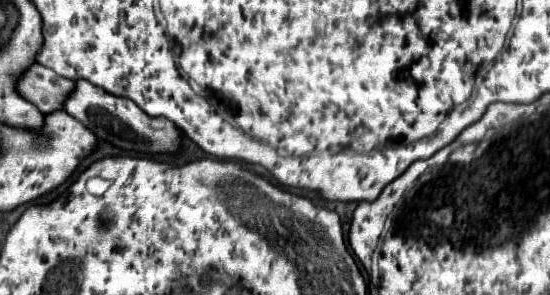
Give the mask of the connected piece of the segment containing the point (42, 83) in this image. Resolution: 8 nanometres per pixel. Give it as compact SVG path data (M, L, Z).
M33 64L17 84L19 94L33 102L43 114L53 114L63 110L65 100L75 90L75 82L57 76L41 64Z

